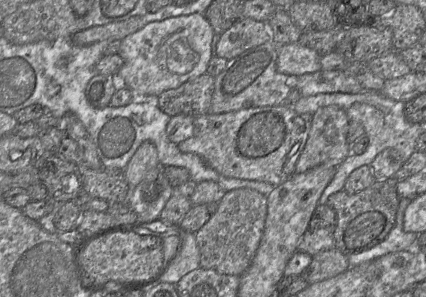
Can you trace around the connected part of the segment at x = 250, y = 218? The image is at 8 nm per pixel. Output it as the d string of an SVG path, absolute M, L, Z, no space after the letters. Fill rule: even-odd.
M250 188L227 191L213 216L195 233L200 267L227 275L242 275L259 247L267 216L267 198Z

